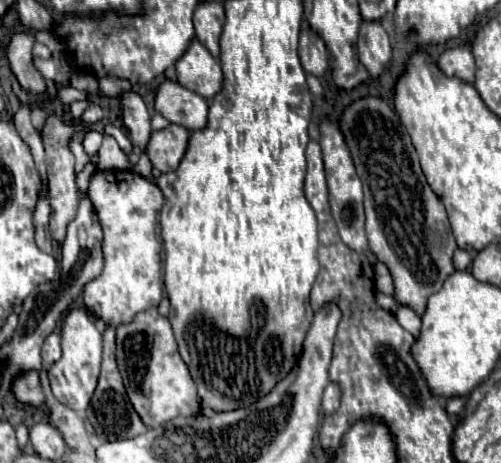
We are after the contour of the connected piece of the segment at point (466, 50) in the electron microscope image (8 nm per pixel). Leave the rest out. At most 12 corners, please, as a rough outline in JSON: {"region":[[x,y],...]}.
{"region":[[470,46],[448,48],[438,66],[448,76],[474,82]]}

